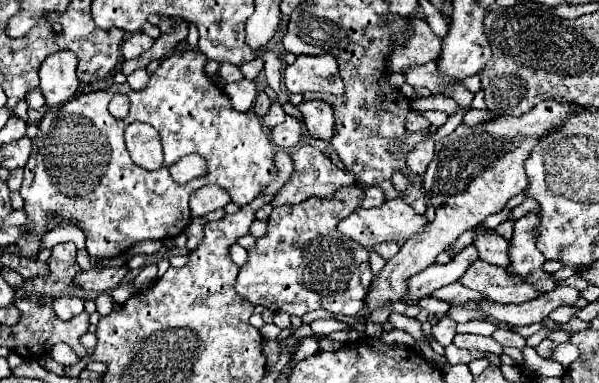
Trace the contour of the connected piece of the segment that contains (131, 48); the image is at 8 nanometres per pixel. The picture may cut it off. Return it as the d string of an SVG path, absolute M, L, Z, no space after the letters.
M136 32L136 34L130 34L126 38L126 42L122 44L122 58L124 60L130 60L130 58L138 58L142 52L150 50L154 44L154 38L146 36L144 32Z

